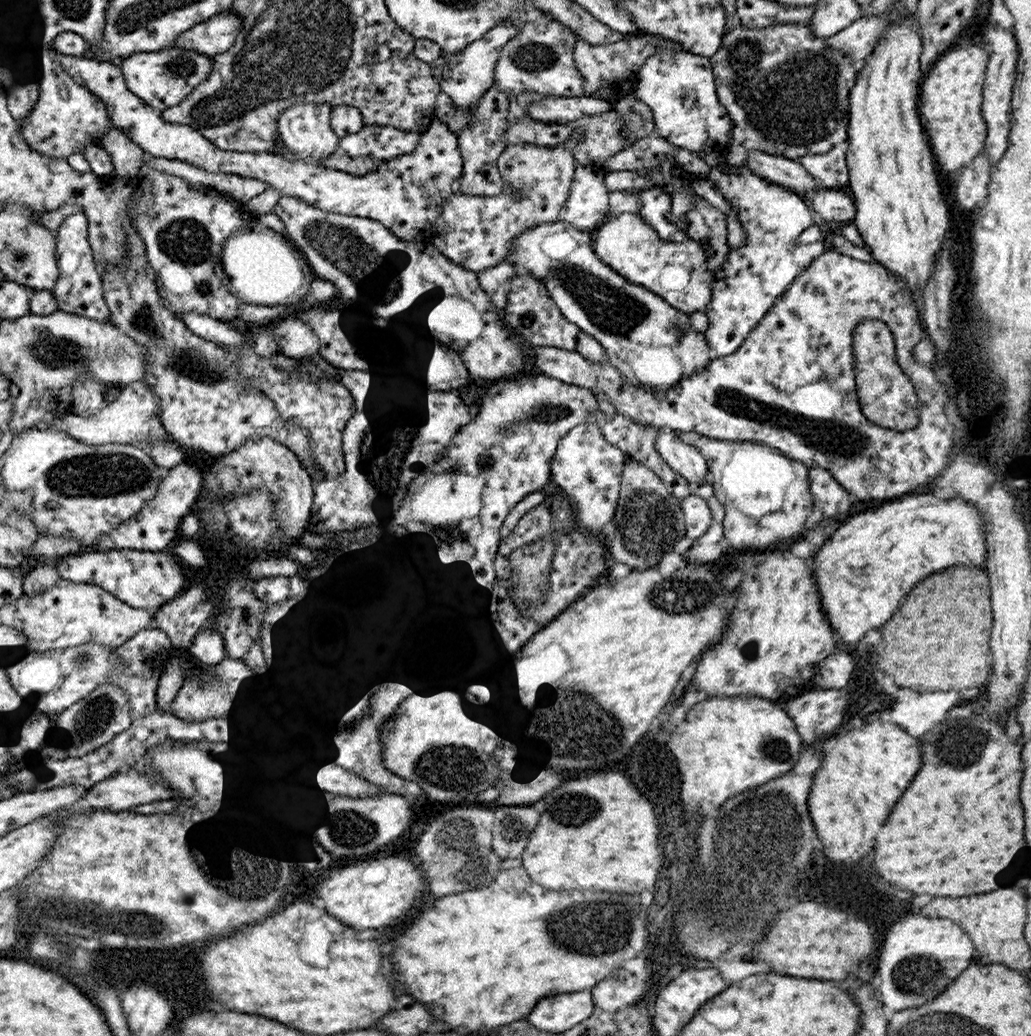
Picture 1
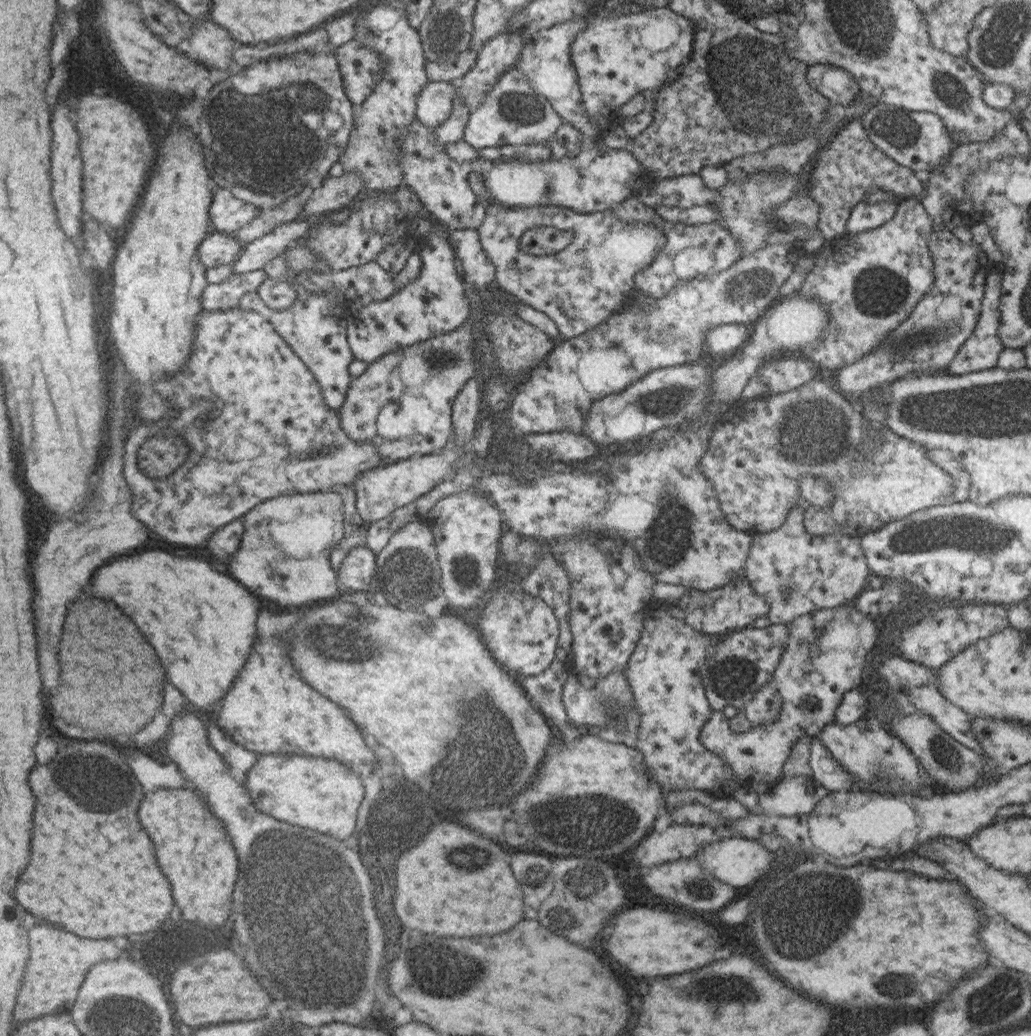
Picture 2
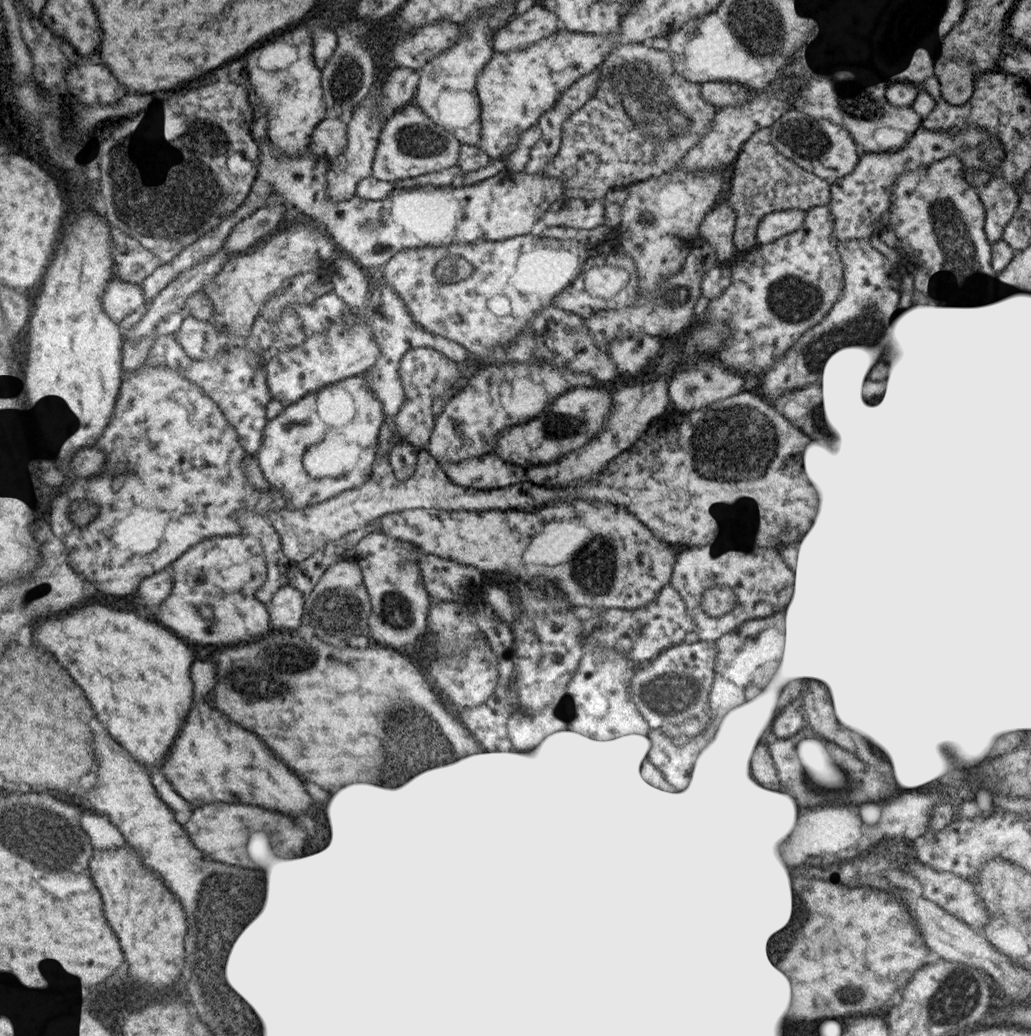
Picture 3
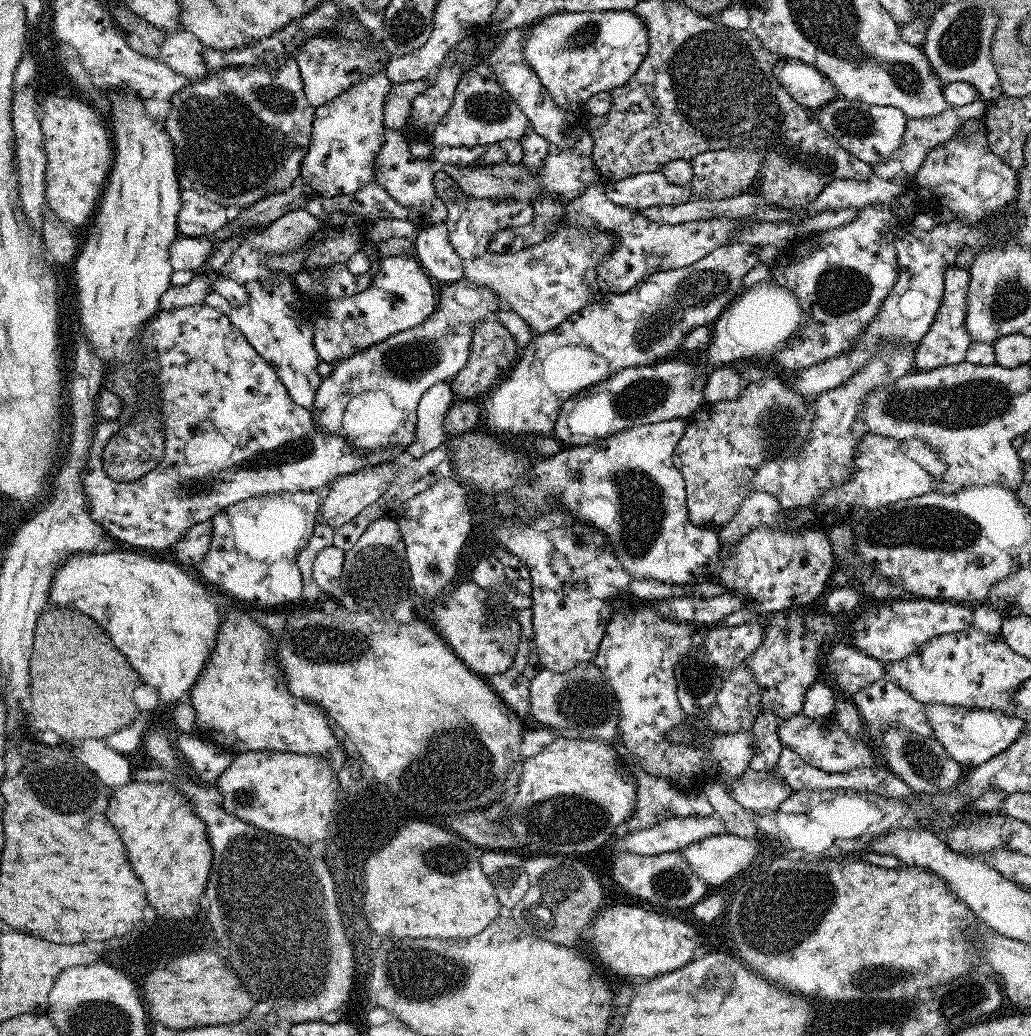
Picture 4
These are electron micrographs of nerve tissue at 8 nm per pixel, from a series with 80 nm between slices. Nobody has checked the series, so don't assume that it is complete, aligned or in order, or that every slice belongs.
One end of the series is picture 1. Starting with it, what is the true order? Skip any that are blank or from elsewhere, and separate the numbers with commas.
1, 4, 2, 3

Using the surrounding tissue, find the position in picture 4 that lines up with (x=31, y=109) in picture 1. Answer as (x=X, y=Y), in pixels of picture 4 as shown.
(x=993, y=161)

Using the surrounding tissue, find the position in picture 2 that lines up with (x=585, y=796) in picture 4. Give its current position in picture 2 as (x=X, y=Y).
(x=613, y=798)

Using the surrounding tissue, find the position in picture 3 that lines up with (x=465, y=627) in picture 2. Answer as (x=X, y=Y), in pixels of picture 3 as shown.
(x=397, y=661)

